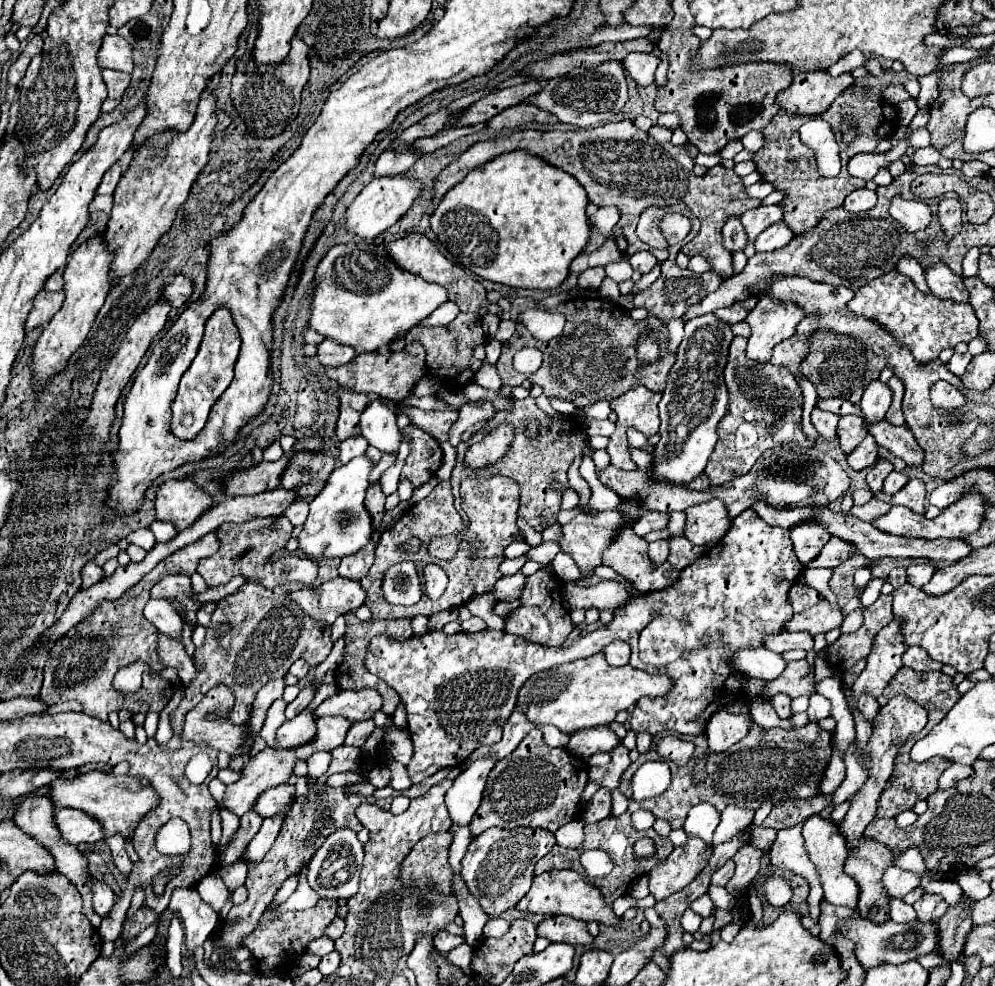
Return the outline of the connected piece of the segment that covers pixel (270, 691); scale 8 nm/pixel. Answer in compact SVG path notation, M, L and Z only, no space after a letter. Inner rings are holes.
M276 678L276 680L270 680L256 696L256 702L254 702L254 708L252 708L252 716L250 720L246 722L248 724L248 734L250 736L258 736L262 724L264 724L264 718L266 718L266 710L270 708L270 704L278 698L282 698L284 694L284 678Z

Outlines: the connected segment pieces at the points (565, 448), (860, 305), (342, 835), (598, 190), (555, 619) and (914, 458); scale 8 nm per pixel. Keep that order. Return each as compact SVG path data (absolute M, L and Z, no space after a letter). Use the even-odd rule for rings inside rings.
M526 398L526 400L516 400L514 408L510 412L498 412L494 418L488 421L484 430L480 430L466 442L461 442L457 447L457 463L452 472L450 482L452 487L452 494L454 497L454 506L465 522L466 529L469 526L469 519L461 507L460 486L461 481L466 477L466 469L464 467L464 455L466 450L476 442L480 442L484 437L501 423L509 423L514 428L514 440L508 446L508 452L496 462L492 464L488 470L490 474L504 474L508 478L512 478L518 486L520 486L520 510L518 514L522 518L526 518L526 522L530 526L536 526L540 522L554 522L558 512L560 512L560 504L562 504L562 490L568 488L568 478L566 478L566 470L570 468L572 460L576 456L582 454L592 454L594 450L580 438L580 434L572 428L572 418L564 418L560 420L550 420L536 404L534 398ZM522 418L538 418L542 422L540 428L540 436L536 440L528 440L524 436L524 428L522 428ZM462 462L462 468L460 464Z
M892 270L870 284L856 290L848 308L864 318L874 318L888 332L896 336L900 344L906 344L918 362L930 362L938 358L944 348L954 348L958 342L970 342L979 333L979 321L970 304L956 304L952 300L940 300L936 296L924 296L914 282Z
M336 830L332 836L326 838L322 848L314 854L308 864L308 884L312 890L318 892L322 898L350 898L358 892L358 876L362 868L364 850L352 830Z
M630 120L604 124L592 130L578 130L578 132L524 130L524 132L506 134L498 140L478 142L438 176L438 182L436 182L438 202L444 198L444 194L450 188L460 184L470 170L490 162L500 154L514 152L514 150L526 150L528 154L542 158L550 166L556 166L568 172L570 176L574 176L584 186L588 200L594 202L596 206L618 206L622 212L622 218L610 232L610 238L626 256L649 250L658 262L664 262L668 258L668 250L648 249L647 245L636 236L636 224L640 214L650 206L674 206L676 202L684 202L702 222L702 228L700 228L700 236L696 236L680 252L686 256L696 256L696 254L704 256L712 264L712 270L722 274L724 278L732 276L732 254L722 244L722 226L726 224L728 218L732 216L740 218L746 210L758 208L762 204L762 200L754 200L754 198L750 200L750 196L744 190L746 186L742 184L742 178L734 170L716 166L716 168L710 168L706 176L694 176L692 172L694 162L688 156L684 146L674 146L670 142L658 144L654 138L648 136L648 132L638 130Z
M540 570L528 576L526 588L522 592L522 606L516 608L510 618L506 618L506 632L516 634L520 638L528 638L528 642L536 642L542 646L562 646L568 634L574 630L568 610L562 604L562 582L554 578L548 570Z
M864 420L864 424L866 424L868 432L876 438L876 442L880 446L886 446L894 456L902 458L906 464L916 464L916 466L922 464L922 458L924 458L922 448L914 440L908 426L894 426L890 422L870 424L866 420Z

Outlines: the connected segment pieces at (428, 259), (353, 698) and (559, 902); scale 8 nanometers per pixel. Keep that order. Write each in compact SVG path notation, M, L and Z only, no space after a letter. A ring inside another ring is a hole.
M418 232L408 234L406 238L400 238L400 240L392 242L392 244L388 244L386 250L388 250L390 256L398 262L400 268L404 268L404 270L408 270L408 272L412 272L412 274L418 274L418 276L422 276L422 278L428 280L428 282L436 282L436 284L448 288L448 290L450 290L450 300L456 302L462 312L474 312L474 314L478 314L478 310L480 310L482 306L486 306L490 314L498 314L498 312L500 312L500 306L498 306L498 304L490 304L490 302L486 300L486 290L484 290L484 286L482 286L480 282L476 282L462 266L450 262L444 254L440 254L438 248L436 248L426 236L422 236L422 234L418 234Z
M340 690L332 698L324 700L316 710L314 716L346 716L352 722L370 720L376 712L382 710L382 696L378 690Z
M552 870L552 872L544 872L542 876L536 876L532 882L532 888L528 890L528 894L518 902L516 906L518 910L528 910L528 912L536 912L536 914L546 914L546 916L558 916L558 914L566 914L584 922L596 920L600 924L606 926L618 926L620 918L612 912L612 906L606 904L604 894L586 882L586 878L574 870Z

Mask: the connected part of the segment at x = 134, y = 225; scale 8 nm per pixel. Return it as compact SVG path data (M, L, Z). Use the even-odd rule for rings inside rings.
M206 90L198 104L196 118L184 134L168 130L164 134L150 138L134 154L128 170L116 186L114 206L104 234L104 242L108 244L108 250L114 254L114 260L110 264L112 284L116 284L122 276L136 272L158 244L158 238L166 230L170 230L176 212L186 202L198 172L208 162L212 132L216 126L214 106L216 96L210 90Z

